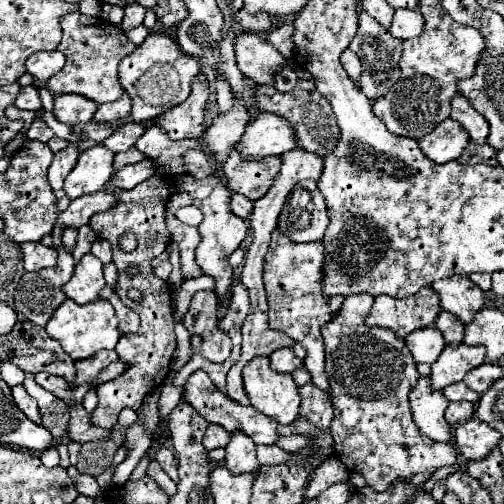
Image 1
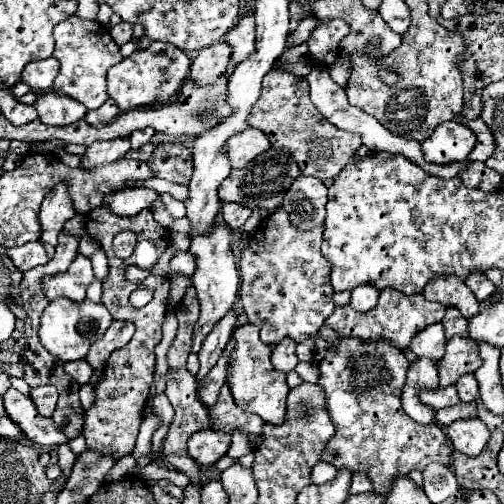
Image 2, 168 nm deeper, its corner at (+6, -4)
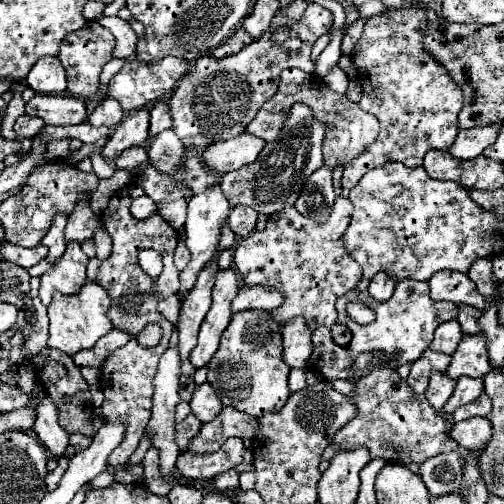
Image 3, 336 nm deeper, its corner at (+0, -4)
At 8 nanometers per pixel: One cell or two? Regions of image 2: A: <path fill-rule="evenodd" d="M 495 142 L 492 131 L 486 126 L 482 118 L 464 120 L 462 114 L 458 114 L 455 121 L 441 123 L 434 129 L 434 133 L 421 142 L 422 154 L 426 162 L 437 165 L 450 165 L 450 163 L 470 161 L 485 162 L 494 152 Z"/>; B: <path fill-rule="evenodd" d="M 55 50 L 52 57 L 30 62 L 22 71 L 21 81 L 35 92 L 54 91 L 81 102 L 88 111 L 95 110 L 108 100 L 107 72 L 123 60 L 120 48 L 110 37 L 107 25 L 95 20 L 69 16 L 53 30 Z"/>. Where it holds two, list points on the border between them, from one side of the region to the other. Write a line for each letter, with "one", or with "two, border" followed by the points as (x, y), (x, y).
A: two, border (455, 121), (462, 122), (475, 135), (475, 144), (467, 154), (467, 158)
B: two, border (52, 57), (59, 63), (59, 68), (51, 84), (51, 89)

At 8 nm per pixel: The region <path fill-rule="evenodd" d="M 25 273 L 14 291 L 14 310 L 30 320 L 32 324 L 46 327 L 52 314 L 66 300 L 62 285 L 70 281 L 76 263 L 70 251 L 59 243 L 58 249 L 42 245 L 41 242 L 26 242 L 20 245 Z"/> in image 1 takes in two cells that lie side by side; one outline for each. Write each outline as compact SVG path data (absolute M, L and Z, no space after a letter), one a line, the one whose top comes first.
M26 242L20 245L25 271L35 272L56 265L57 249L42 245L41 242Z
M59 243L57 249L56 265L51 268L44 268L43 270L36 270L35 272L25 271L20 282L18 282L16 290L14 291L14 310L30 320L32 324L41 327L46 327L48 320L52 314L60 307L60 304L66 300L64 292L62 292L62 285L70 281L76 263L70 251Z

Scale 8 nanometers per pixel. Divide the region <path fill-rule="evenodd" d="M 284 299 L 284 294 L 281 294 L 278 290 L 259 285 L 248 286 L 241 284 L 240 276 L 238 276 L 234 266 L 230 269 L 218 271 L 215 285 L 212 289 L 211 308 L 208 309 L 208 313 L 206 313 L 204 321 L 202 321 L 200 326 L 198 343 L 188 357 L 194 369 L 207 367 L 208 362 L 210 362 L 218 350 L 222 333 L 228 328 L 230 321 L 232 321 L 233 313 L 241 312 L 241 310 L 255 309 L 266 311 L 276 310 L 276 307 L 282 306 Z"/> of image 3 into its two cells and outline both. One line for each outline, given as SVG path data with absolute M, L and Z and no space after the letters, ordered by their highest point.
M234 266L217 272L211 295L211 308L200 326L198 343L188 357L194 369L207 367L218 350L222 333L232 321L231 302L240 287L240 276Z
M241 284L234 300L231 302L233 313L241 310L276 310L284 303L284 294L265 286L248 286Z

